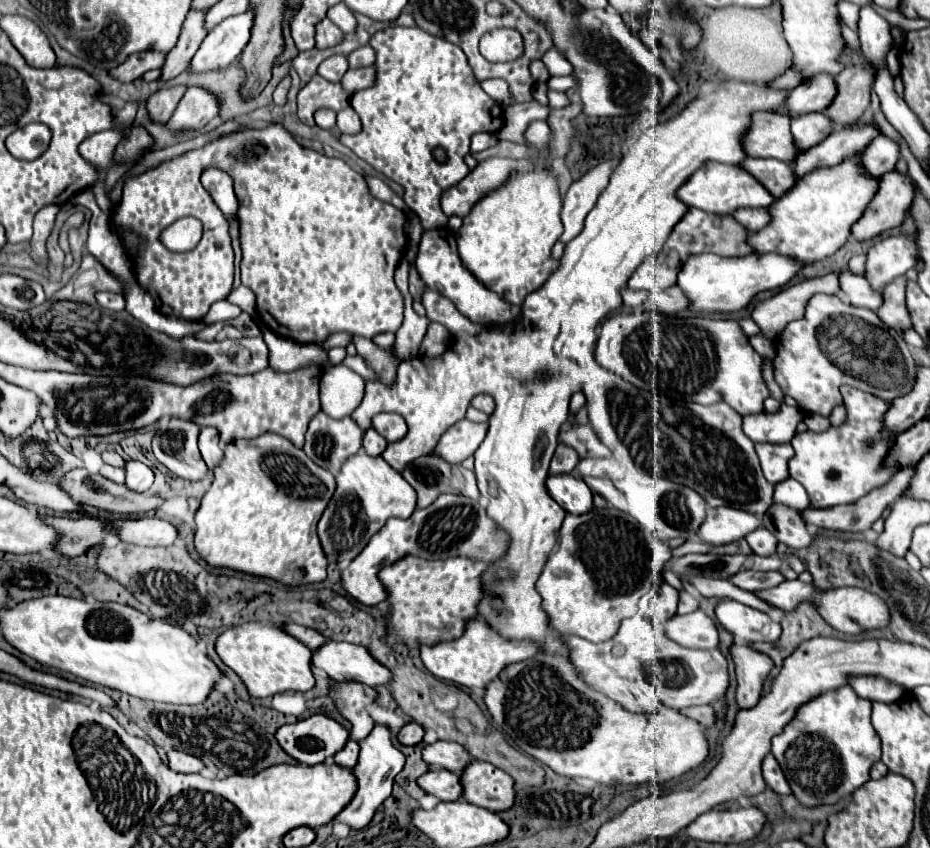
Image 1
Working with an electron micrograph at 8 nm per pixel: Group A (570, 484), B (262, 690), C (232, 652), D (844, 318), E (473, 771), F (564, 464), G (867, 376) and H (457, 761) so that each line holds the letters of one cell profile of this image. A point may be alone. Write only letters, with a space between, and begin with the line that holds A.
A
B C
D G
E
F
H

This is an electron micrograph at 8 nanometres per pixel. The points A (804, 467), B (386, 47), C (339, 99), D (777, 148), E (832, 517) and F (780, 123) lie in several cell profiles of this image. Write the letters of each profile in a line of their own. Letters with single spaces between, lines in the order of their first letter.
A
B
C
D F
E

